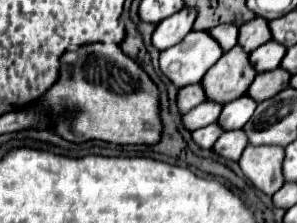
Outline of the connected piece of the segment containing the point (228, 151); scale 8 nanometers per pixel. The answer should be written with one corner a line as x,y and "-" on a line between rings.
232,130
232,132
222,132
222,136
218,138
218,142
214,144
214,154
222,156
226,160
238,162
242,150
248,146
246,134
242,130

